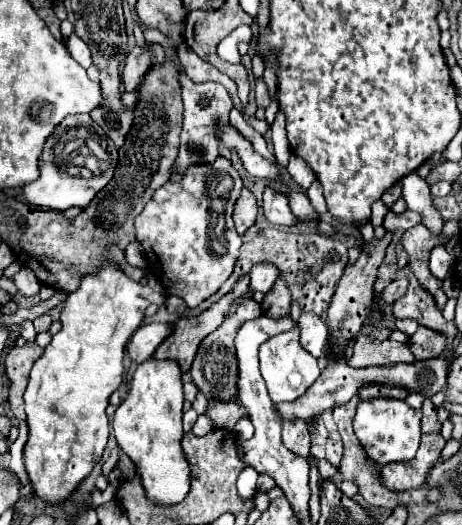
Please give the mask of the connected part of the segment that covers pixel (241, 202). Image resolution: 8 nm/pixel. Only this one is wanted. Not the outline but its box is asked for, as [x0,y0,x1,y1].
[234,187,258,235]

